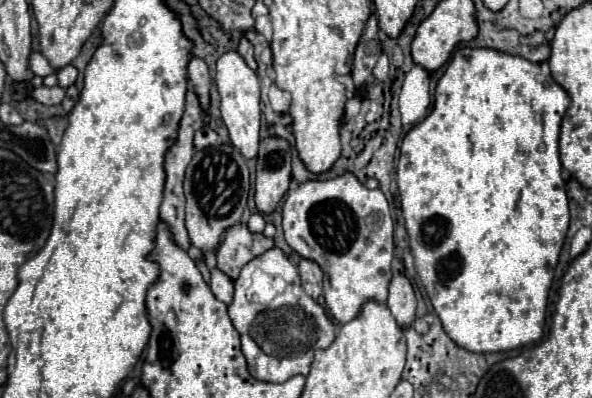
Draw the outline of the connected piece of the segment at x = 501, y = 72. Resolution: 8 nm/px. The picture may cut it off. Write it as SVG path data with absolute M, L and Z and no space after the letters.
M459 49L453 53L443 77L435 89L435 103L431 113L417 123L401 143L401 155L397 163L397 185L401 195L401 207L405 215L405 227L409 235L409 247L415 259L415 267L421 283L435 307L437 317L445 333L465 351L471 353L497 353L519 349L527 343L535 343L543 337L545 329L545 313L549 287L553 281L553 269L559 261L559 253L569 227L569 205L565 193L565 181L561 177L561 161L559 161L559 127L561 119L569 107L567 91L557 85L551 77L539 81L539 65L529 63L527 59L505 55L493 49Z

